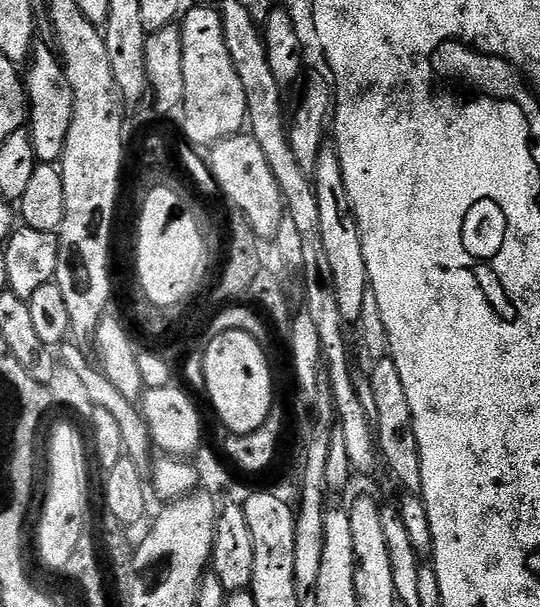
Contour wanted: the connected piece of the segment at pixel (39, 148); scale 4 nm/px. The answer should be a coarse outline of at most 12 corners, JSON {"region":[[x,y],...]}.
{"region":[[40,43],[22,76],[42,164],[64,155],[74,98],[59,55]]}

